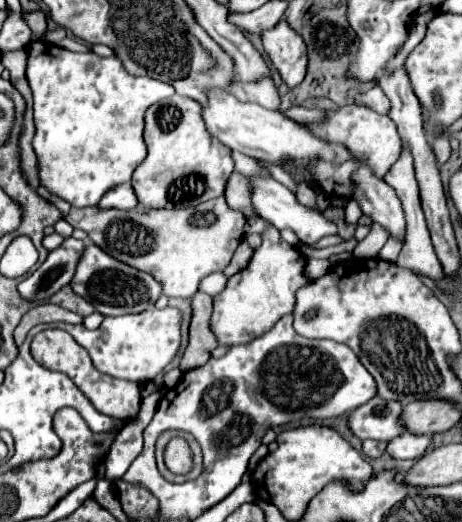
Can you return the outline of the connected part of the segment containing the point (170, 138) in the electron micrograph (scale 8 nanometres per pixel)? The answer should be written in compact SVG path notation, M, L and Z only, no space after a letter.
M171 96L149 108L145 114L147 158L133 172L133 188L147 208L189 208L225 192L225 184L235 170L231 148L209 136L201 120L201 104L193 98Z

